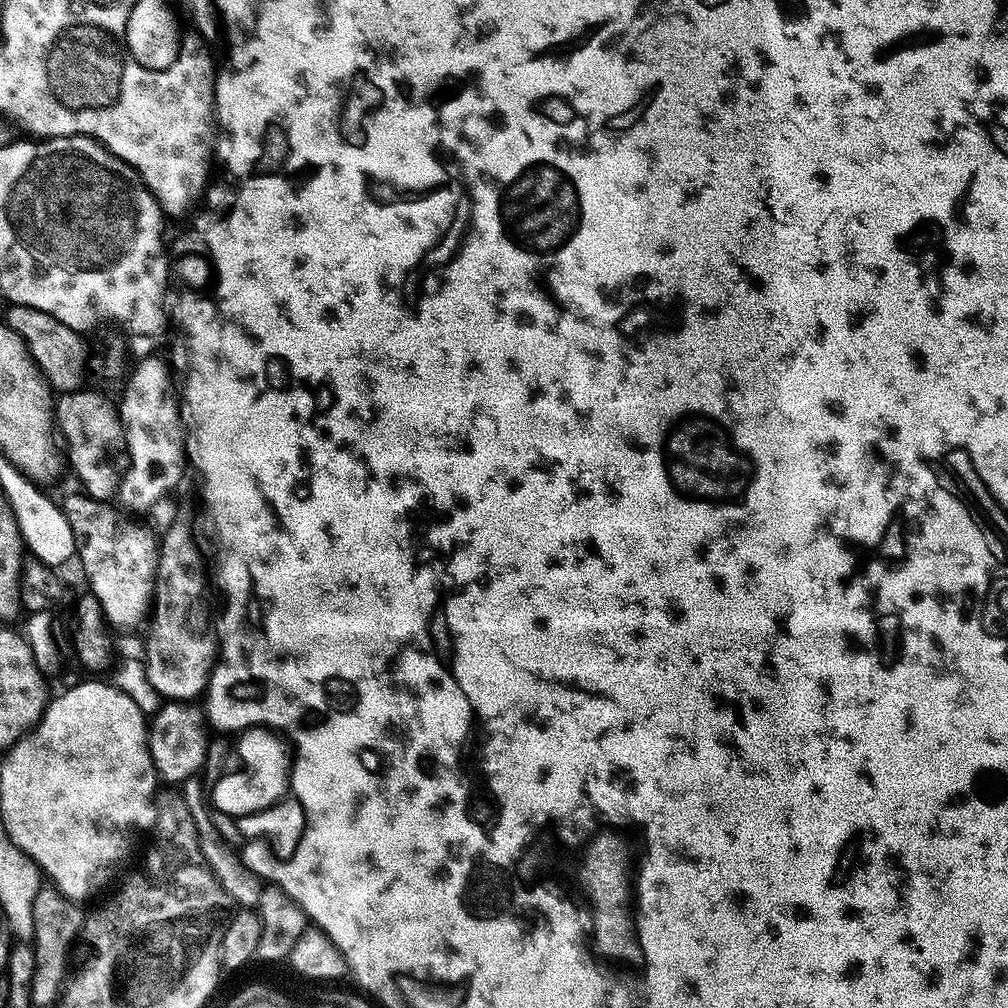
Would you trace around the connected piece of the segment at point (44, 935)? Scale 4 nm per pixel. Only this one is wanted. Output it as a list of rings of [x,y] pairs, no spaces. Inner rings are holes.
[[[55,886],[41,887],[34,898],[34,934],[31,939],[34,945],[34,978],[30,993],[33,1005],[55,1005],[65,987],[66,977],[69,975],[68,951],[71,950],[72,943],[78,940],[84,927],[85,913],[80,912],[80,907],[77,901],[69,900]]]

